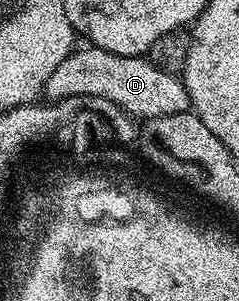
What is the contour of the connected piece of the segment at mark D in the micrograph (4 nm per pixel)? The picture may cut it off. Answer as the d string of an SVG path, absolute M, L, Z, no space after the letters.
M84 46L67 56L47 79L44 94L51 101L66 97L92 96L108 100L113 107L130 113L138 120L169 117L191 109L189 92L175 73L158 70L145 57L111 54L101 48Z

